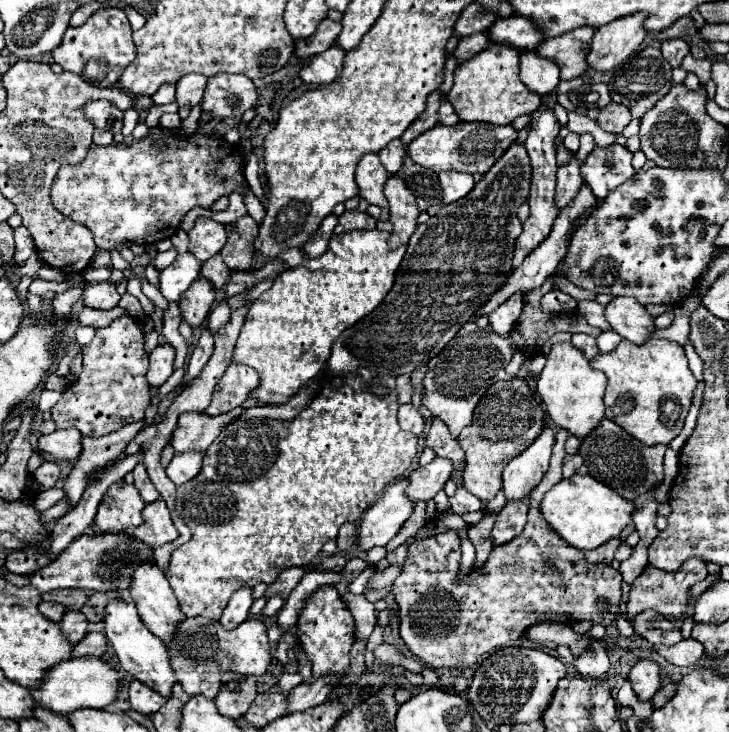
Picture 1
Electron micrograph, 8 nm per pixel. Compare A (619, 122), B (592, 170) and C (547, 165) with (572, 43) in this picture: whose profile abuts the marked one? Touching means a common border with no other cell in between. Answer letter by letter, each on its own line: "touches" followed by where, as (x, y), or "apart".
A: apart
B: apart
C: apart

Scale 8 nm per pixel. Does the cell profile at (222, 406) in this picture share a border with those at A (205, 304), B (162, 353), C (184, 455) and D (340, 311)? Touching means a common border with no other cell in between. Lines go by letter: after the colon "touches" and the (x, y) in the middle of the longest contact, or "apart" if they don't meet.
A: apart
B: apart
C: touches (221, 413)
D: touches (253, 369)

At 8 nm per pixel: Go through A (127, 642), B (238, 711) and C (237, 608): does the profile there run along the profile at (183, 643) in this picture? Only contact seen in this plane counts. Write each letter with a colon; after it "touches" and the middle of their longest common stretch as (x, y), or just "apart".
A: touches (171, 664)
B: touches (250, 675)
C: touches (232, 629)

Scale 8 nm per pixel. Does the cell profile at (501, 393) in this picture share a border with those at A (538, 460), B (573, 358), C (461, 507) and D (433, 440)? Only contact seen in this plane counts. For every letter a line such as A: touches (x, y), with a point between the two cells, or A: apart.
A: touches (518, 455)
B: touches (542, 405)
C: touches (472, 494)
D: touches (464, 454)

